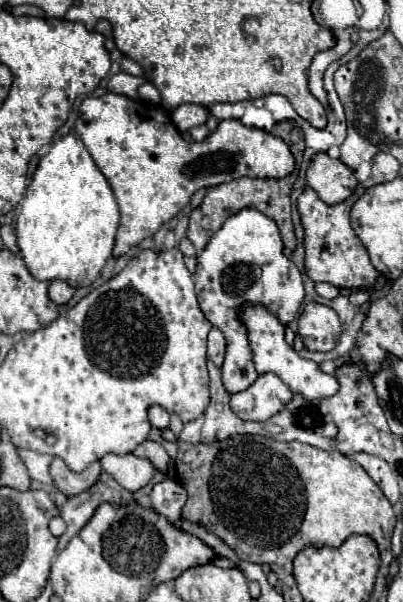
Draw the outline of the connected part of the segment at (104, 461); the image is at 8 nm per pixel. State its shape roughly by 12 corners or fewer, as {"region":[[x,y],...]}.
{"region":[[105,454],[101,466],[129,492],[155,474],[149,460]]}

